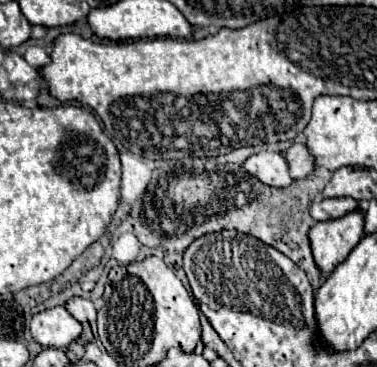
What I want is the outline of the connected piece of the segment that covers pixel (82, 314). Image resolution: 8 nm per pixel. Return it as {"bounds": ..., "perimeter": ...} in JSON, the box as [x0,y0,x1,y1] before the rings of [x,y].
{"bounds":[65,298,97,324],"perimeter":[[[71,298],[67,304],[65,304],[65,308],[83,324],[83,322],[89,322],[89,324],[93,324],[95,320],[97,320],[97,308],[93,306],[93,302],[91,300],[87,300],[87,298]]]}

